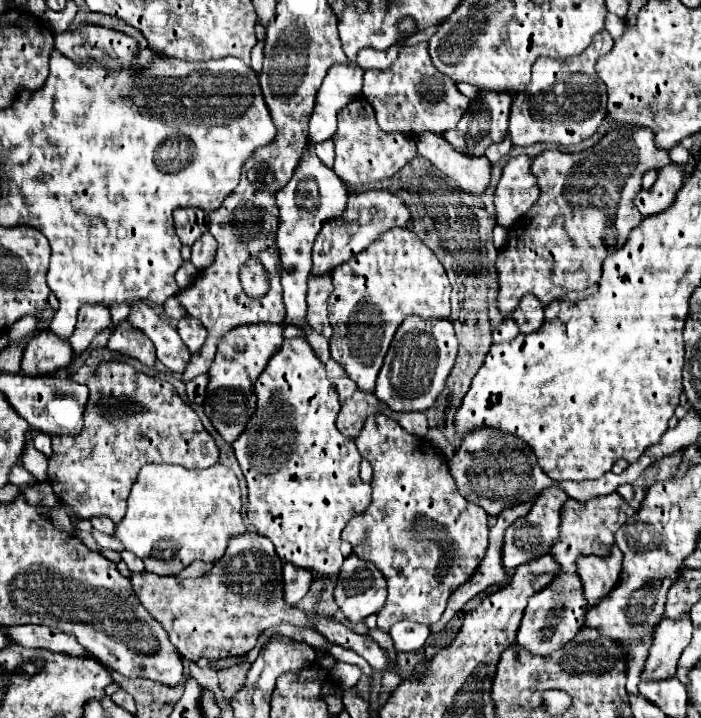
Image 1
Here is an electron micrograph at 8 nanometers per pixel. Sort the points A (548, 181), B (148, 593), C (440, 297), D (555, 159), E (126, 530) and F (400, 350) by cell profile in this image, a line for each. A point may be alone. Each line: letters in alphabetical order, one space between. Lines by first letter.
A D
B
C
E
F

